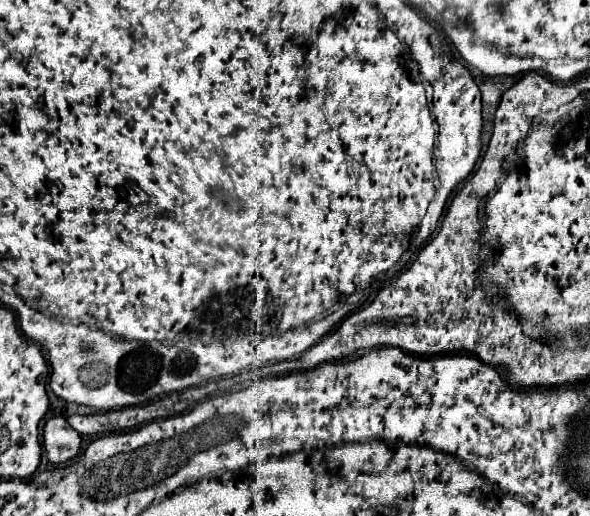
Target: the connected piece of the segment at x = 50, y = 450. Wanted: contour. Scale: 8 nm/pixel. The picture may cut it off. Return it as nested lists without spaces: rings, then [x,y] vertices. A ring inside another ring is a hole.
[[[51,417],[43,427],[43,449],[51,463],[71,461],[81,447],[79,433],[67,423],[65,417]]]

